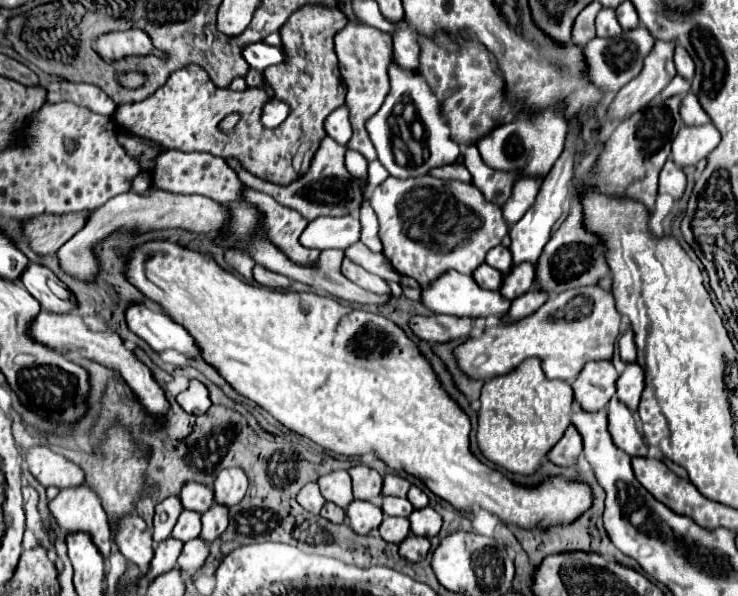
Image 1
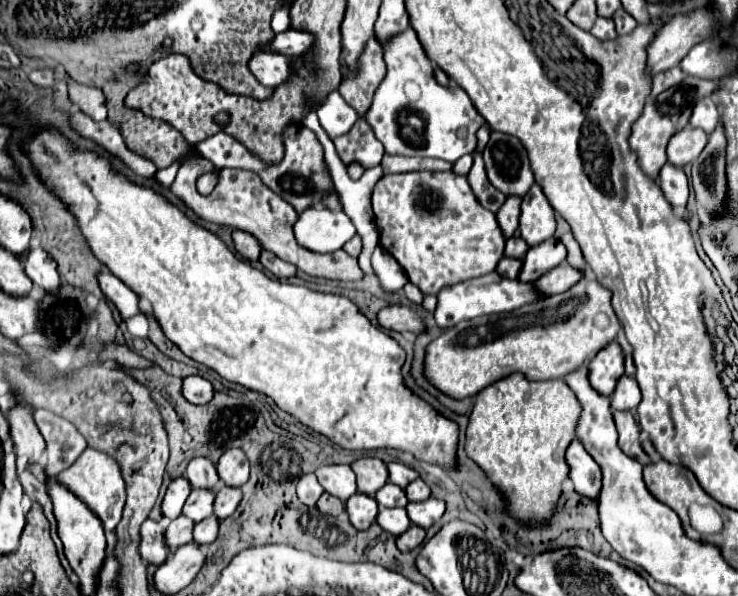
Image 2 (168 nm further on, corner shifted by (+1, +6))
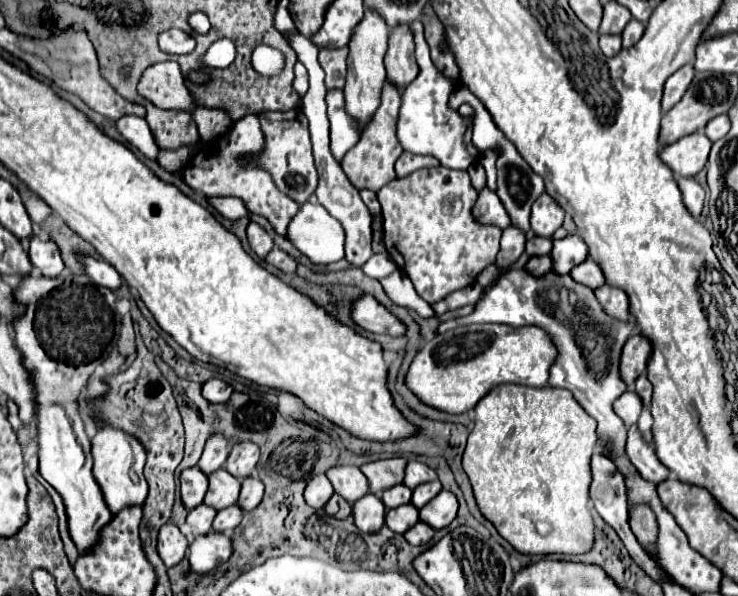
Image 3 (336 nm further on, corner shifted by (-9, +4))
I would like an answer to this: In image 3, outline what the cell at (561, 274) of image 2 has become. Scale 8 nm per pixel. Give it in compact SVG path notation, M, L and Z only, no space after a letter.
M585 260L583 264L579 264L579 266L575 266L573 270L571 270L571 276L573 276L573 280L575 282L579 282L579 284L587 284L589 288L601 288L603 284L605 284L605 276L603 276L603 270L599 268L599 264L595 262L595 260Z

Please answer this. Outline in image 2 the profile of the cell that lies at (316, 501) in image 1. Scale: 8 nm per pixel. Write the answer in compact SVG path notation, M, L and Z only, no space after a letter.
M305 474L305 476L299 478L297 496L299 496L299 500L301 500L305 506L315 506L315 502L319 500L321 494L323 494L323 488L321 488L321 484L317 482L315 474Z

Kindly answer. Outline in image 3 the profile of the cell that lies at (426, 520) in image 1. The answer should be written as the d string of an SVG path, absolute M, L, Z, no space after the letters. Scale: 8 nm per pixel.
M441 490L439 496L435 496L435 500L431 500L427 506L419 510L419 516L421 516L421 522L427 522L431 528L439 530L453 522L457 508L459 508L459 502L455 494L451 494L449 490Z

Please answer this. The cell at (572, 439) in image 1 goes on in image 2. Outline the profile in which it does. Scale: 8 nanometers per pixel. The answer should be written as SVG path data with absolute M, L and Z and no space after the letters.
M577 438L569 444L565 452L565 462L569 466L569 478L573 480L575 490L583 496L597 498L601 490L601 470Z

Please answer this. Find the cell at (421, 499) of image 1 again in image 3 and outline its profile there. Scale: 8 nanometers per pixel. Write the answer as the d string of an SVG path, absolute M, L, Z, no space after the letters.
M439 480L419 484L419 486L413 490L411 502L415 504L415 508L423 508L423 506L425 506L429 500L433 500L439 492L441 492L441 482L439 482Z

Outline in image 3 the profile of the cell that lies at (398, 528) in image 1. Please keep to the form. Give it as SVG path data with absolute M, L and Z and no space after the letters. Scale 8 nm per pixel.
M405 504L401 508L391 508L385 512L385 522L393 532L405 534L407 528L411 528L411 526L415 526L415 522L419 522L419 510L413 504Z

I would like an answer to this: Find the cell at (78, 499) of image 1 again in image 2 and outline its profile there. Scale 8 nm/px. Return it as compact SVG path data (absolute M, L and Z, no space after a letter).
M87 448L75 460L73 466L69 466L67 470L63 470L57 476L57 482L63 484L65 488L69 488L73 494L77 494L77 498L81 502L85 502L97 514L97 518L103 522L105 532L115 530L117 522L121 520L121 512L123 512L123 504L125 504L125 482L121 478L117 462L113 462L107 454L101 454L93 448Z

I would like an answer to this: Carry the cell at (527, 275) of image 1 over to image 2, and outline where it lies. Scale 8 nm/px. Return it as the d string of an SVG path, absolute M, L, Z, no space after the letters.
M549 238L545 242L541 242L539 246L529 248L523 258L519 280L521 282L535 282L545 272L559 266L565 260L565 256L567 256L567 250L565 250L563 242L557 238Z

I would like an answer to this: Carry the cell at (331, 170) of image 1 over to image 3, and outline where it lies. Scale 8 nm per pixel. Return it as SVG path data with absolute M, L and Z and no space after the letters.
M291 108L291 110L267 110L259 112L259 122L267 140L267 152L261 156L263 168L271 172L275 186L291 196L297 204L303 204L309 200L309 196L317 188L317 170L311 154L311 138L309 138L309 128L307 128L307 118L303 116L303 110Z

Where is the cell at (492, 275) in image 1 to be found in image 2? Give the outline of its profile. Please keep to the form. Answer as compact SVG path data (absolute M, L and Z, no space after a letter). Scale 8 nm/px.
M501 258L495 272L505 276L505 278L517 278L519 274L519 268L521 268L521 260L515 260L515 258Z

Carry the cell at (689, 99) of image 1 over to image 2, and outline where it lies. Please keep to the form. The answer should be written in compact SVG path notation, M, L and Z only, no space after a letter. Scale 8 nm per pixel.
M707 96L707 98L701 98L695 108L693 108L693 114L691 114L691 126L695 128L701 128L705 130L707 134L711 134L715 130L719 122L719 110L715 106L715 102Z

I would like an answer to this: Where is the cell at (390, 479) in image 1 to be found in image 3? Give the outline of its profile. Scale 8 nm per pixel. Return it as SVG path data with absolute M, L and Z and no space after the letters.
M409 462L407 464L407 470L405 470L405 486L409 486L411 490L417 488L419 484L423 482L429 482L429 480L435 480L437 478L437 472L433 468L429 468L427 464L423 462Z

